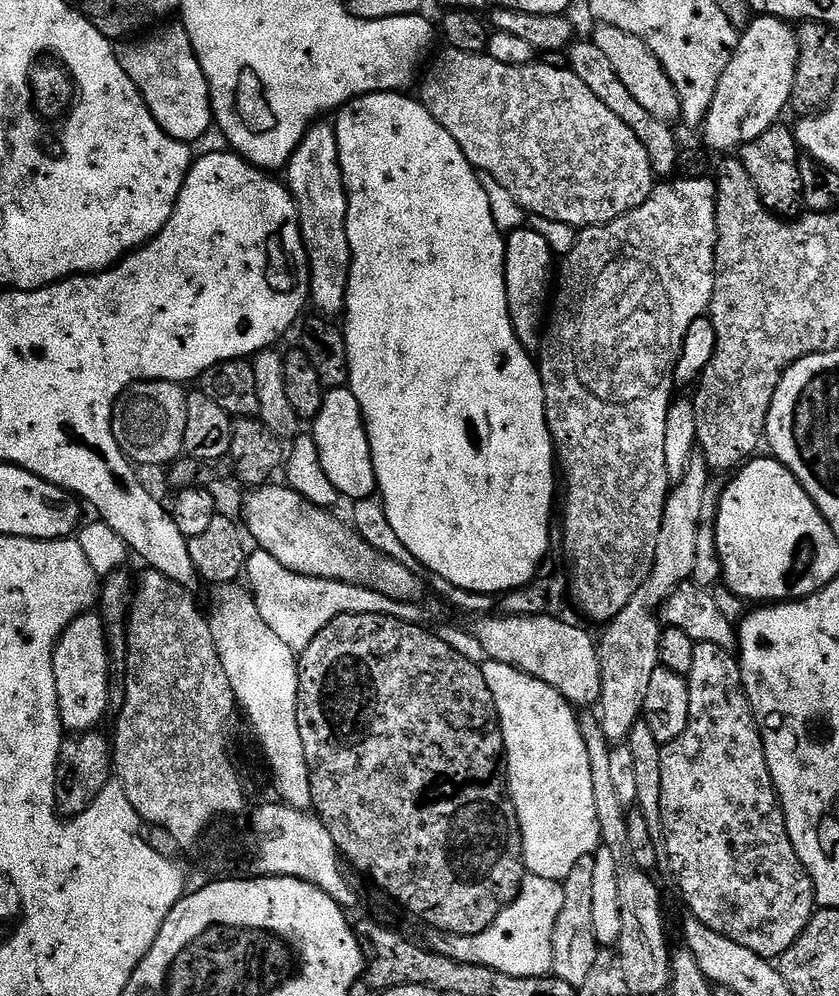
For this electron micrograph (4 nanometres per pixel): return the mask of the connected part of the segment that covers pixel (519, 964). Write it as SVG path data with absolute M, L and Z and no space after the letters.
M525 875L524 885L521 886L516 901L500 911L496 921L486 930L482 930L482 934L473 936L436 934L430 941L430 947L433 952L440 952L446 958L486 966L502 974L522 978L547 976L552 972L554 930L558 914L562 914L563 901L564 885L561 881Z

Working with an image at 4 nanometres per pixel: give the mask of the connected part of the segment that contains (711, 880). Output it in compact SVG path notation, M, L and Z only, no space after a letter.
M697 644L694 650L694 666L687 676L688 693L690 694L690 718L686 730L674 742L663 745L662 754L662 822L664 833L668 839L666 849L666 864L672 867L676 875L676 884L688 903L691 915L700 923L705 924L710 930L714 930L720 936L730 938L730 942L738 942L738 946L746 946L746 950L754 950L764 960L775 961L800 935L806 930L806 926L812 920L813 912L817 911L816 889L812 886L812 880L807 870L802 866L794 846L790 842L790 834L786 826L784 810L780 806L780 798L776 795L776 788L772 784L772 775L766 762L764 743L760 737L760 728L756 725L756 716L748 701L748 695L744 692L744 683L740 673L740 661L733 653L722 650L722 646L713 644Z

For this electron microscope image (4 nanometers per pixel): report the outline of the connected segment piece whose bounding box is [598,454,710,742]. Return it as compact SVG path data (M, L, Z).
M697 454L692 457L690 466L686 470L686 474L678 481L671 485L668 493L668 501L666 502L666 510L662 514L662 530L658 534L658 546L654 550L654 566L650 570L650 574L646 578L646 582L642 582L642 586L638 586L638 591L634 593L634 598L630 598L630 602L626 602L626 606L615 616L613 620L607 621L604 632L604 637L599 637L598 651L600 654L600 677L602 678L602 686L600 687L600 699L598 701L598 709L600 708L600 720L598 720L598 727L604 731L606 738L610 742L627 741L628 736L632 732L635 724L641 723L642 713L644 710L644 703L646 702L646 690L650 690L650 677L654 675L654 670L660 667L660 659L658 658L658 646L660 645L660 634L662 631L662 609L664 603L670 598L670 594L674 594L674 590L678 590L678 586L689 583L694 574L695 562L698 560L698 532L700 528L700 521L706 516L704 511L704 499L708 496L708 476L710 477L710 469L706 458L702 454Z

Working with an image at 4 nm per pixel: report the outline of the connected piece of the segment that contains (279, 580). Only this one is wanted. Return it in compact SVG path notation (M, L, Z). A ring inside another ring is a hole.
M256 550L246 560L246 584L252 597L256 600L262 618L266 618L266 626L290 646L294 653L301 653L318 638L318 634L334 618L342 614L383 614L395 616L402 608L401 601L391 600L369 588L357 584L347 584L326 578L303 576L294 570L286 570L278 558L266 554L263 550Z

